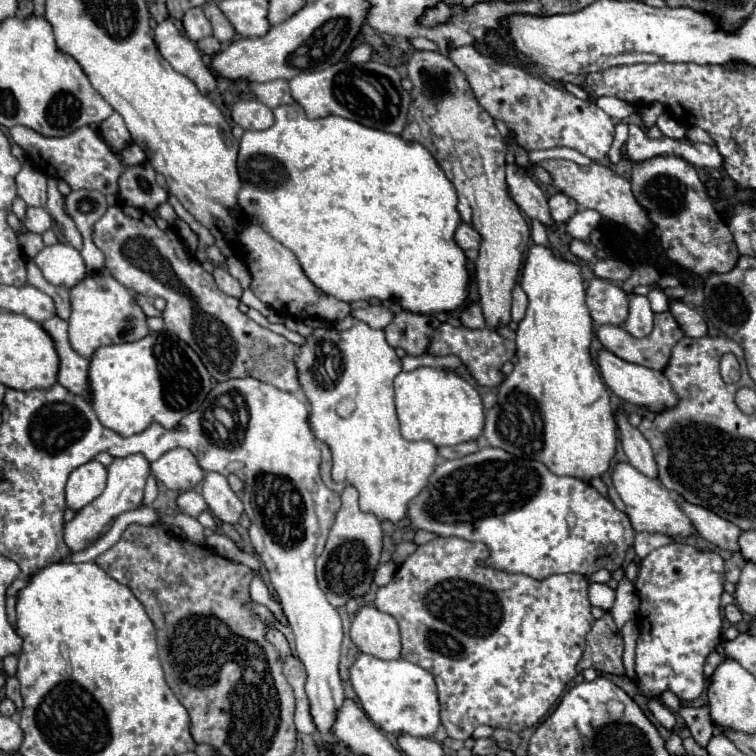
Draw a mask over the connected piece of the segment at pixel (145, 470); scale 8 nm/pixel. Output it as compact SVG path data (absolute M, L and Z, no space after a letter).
M132 454L126 458L114 458L114 462L108 466L108 482L106 482L104 492L98 498L94 498L90 504L86 504L82 510L78 510L76 516L66 524L64 542L68 544L68 548L72 552L80 552L88 548L102 534L106 534L108 522L114 522L118 514L142 508L144 484L146 484L148 474L150 474L150 462L140 454Z

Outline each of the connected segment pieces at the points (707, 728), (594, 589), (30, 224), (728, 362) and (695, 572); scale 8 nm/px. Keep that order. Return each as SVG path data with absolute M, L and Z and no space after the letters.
M706 706L704 708L680 708L678 714L688 724L690 732L692 732L692 738L700 746L706 746L708 740L714 734L714 726L712 726L712 720L710 720L710 710Z
M590 584L590 602L592 606L600 606L602 610L610 610L615 601L615 590L606 584Z
M28 208L26 212L26 220L24 226L28 232L36 232L36 234L44 234L46 230L52 228L52 216L48 214L46 208Z
M726 354L720 360L720 372L722 372L722 380L726 384L734 384L740 380L740 366L734 354Z
M674 542L652 550L640 564L636 590L640 596L638 614L638 646L636 646L636 674L638 688L644 696L660 696L664 690L674 692L680 700L696 700L704 688L704 660L722 642L724 618L720 608L720 596L724 592L724 560L718 552L702 552L696 546Z

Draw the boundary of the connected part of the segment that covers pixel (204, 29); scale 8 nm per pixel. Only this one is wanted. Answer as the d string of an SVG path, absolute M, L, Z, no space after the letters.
M202 6L190 8L190 10L184 14L184 18L182 18L182 26L184 26L186 36L188 36L192 42L198 42L200 38L212 36L212 26L210 26L210 20L204 16L204 8L202 8Z

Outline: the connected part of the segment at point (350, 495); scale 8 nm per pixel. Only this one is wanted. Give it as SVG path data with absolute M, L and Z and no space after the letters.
M346 486L342 492L342 506L336 514L336 522L330 530L328 542L320 558L316 560L318 584L324 590L328 602L336 608L344 606L350 598L364 596L370 590L374 570L382 552L382 526L374 514L358 508L358 492L354 486Z

